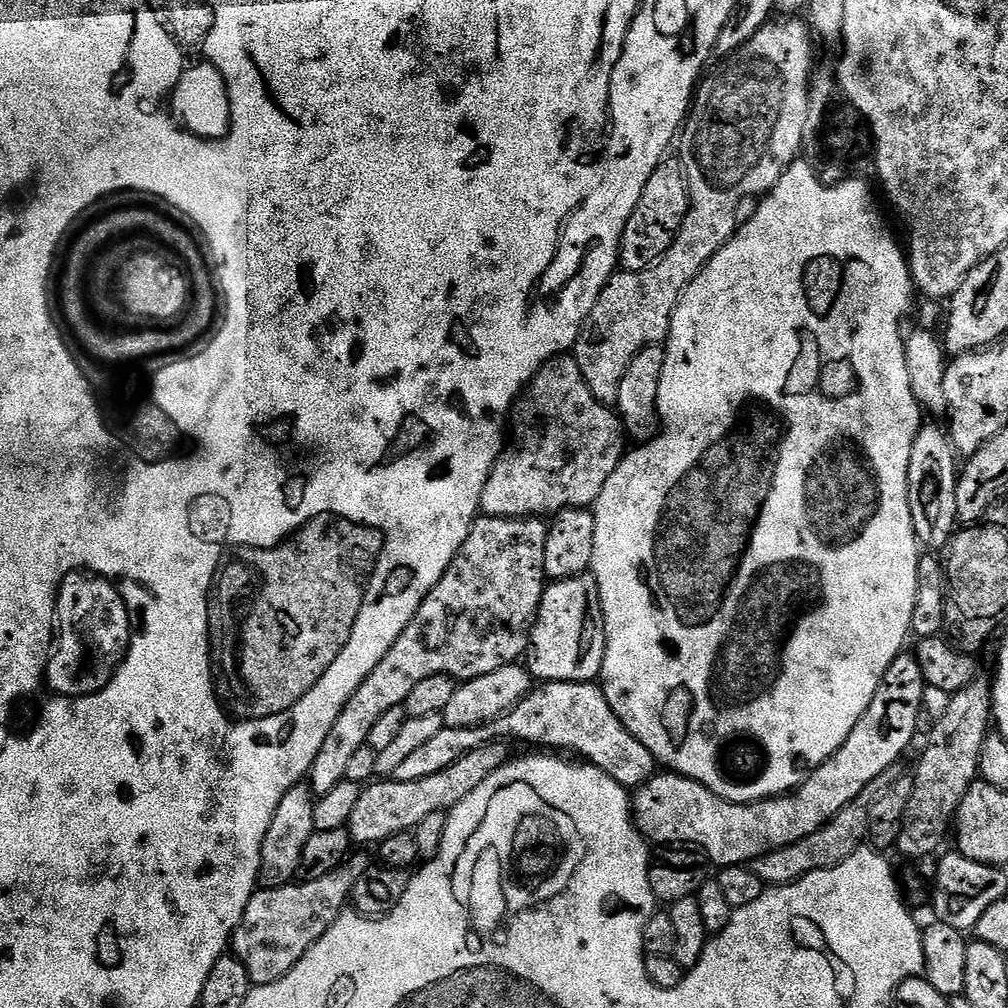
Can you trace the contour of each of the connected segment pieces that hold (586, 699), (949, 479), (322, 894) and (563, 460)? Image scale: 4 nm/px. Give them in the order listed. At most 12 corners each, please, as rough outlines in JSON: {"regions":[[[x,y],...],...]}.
{"regions":[[[541,683],[398,766],[418,782],[483,744],[573,748],[626,790],[658,772],[599,683]],[[940,427],[911,447],[917,540],[938,552],[957,525],[958,461]],[[370,866],[255,892],[230,945],[253,985],[280,983]],[[575,355],[512,406],[482,490],[497,520],[591,509],[626,454]]]}

